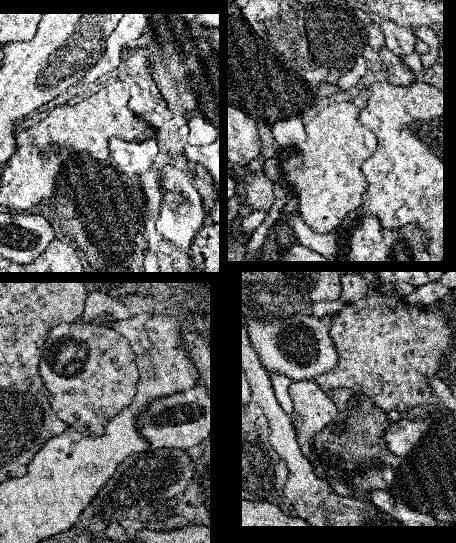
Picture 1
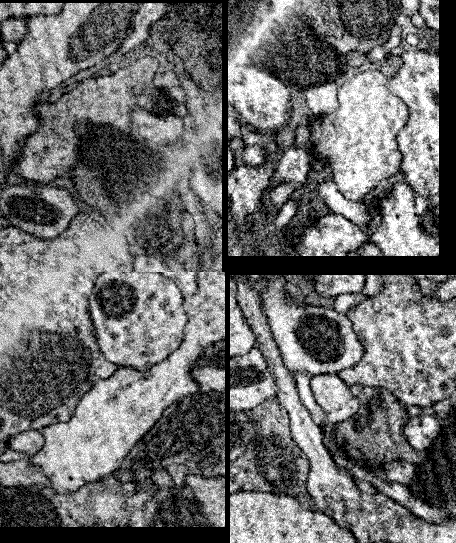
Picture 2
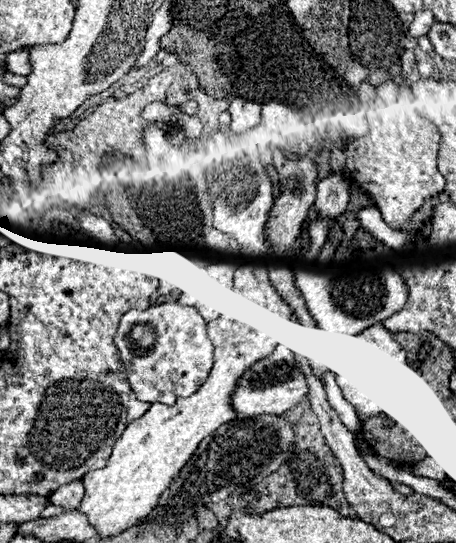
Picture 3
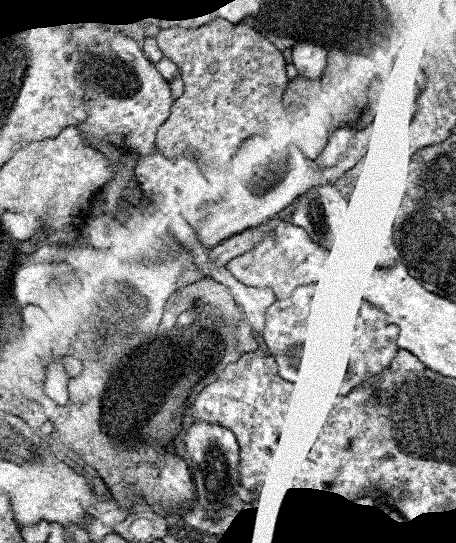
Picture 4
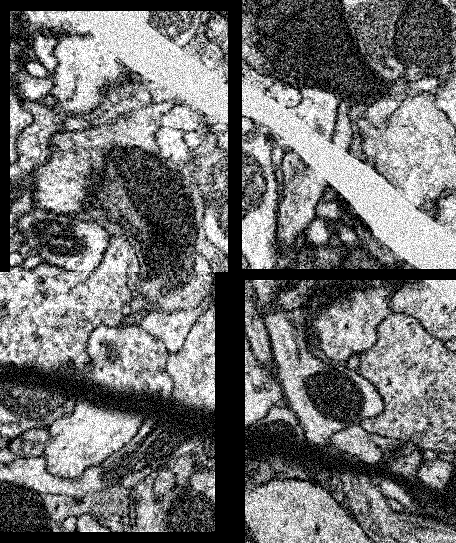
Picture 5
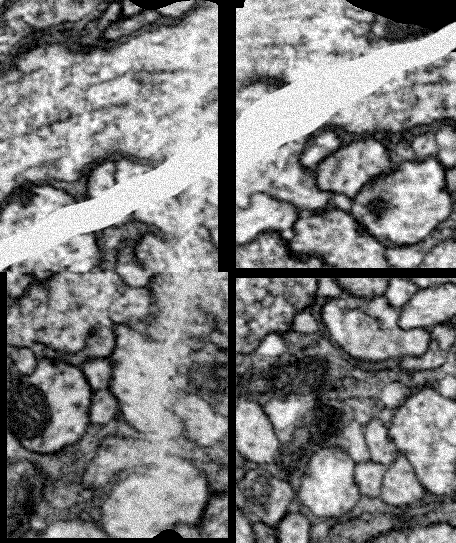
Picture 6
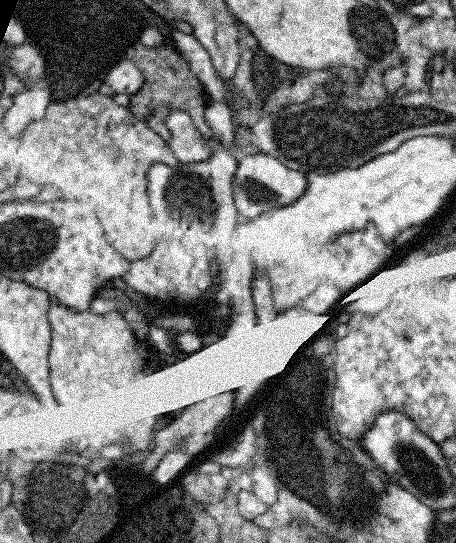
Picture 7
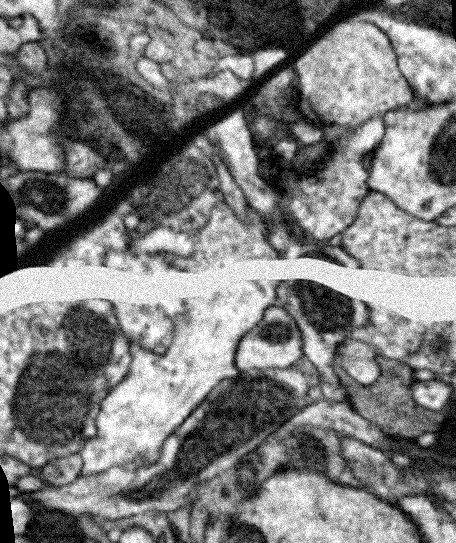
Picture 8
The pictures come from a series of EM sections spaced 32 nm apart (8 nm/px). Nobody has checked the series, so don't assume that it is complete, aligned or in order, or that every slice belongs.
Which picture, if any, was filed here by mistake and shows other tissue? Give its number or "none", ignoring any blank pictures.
6

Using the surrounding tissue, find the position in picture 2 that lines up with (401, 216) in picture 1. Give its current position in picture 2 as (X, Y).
(434, 186)

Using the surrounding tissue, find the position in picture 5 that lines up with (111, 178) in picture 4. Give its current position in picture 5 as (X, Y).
(376, 246)

